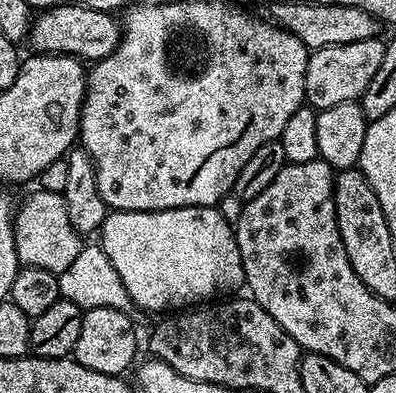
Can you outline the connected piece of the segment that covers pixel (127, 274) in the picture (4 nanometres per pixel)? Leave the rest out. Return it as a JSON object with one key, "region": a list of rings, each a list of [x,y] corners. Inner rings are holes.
{"region":[[[180,207],[162,211],[110,210],[106,214],[99,232],[99,245],[107,253],[111,265],[115,265],[115,273],[119,273],[134,308],[169,313],[214,297],[228,296],[244,284],[245,270],[239,257],[234,224],[230,220],[228,223],[219,212],[217,207]]]}

